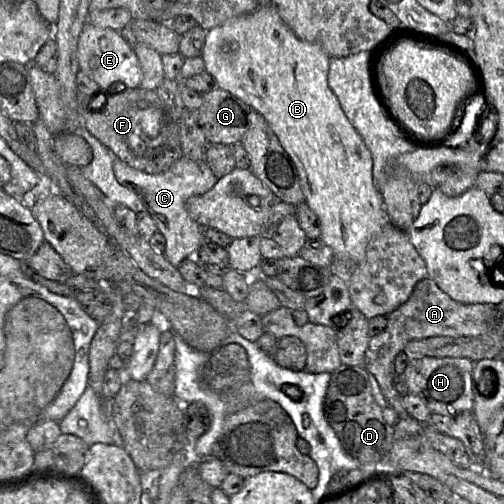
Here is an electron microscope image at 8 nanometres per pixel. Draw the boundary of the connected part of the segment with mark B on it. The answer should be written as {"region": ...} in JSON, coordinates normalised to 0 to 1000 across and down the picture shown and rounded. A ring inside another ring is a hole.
{"region":[[[536,8],[411,62],[399,115],[407,141],[429,157],[437,177],[472,192],[524,232],[583,319],[605,403],[635,437],[635,474],[661,496],[665,512],[714,522],[734,476],[774,438],[740,359],[736,304],[651,169],[653,109],[635,89],[591,75]]]}

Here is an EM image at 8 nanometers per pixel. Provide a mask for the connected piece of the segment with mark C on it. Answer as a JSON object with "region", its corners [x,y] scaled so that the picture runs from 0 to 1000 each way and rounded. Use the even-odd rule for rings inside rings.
{"region":[[[224,308],[224,339],[240,367],[272,385],[286,417],[308,438],[313,460],[327,472],[325,506],[331,516],[351,532],[367,514],[387,510],[393,492],[407,478],[405,452],[375,427],[367,401],[379,389],[415,379],[433,359],[407,315],[385,319],[363,310],[327,341],[294,345]]]}

